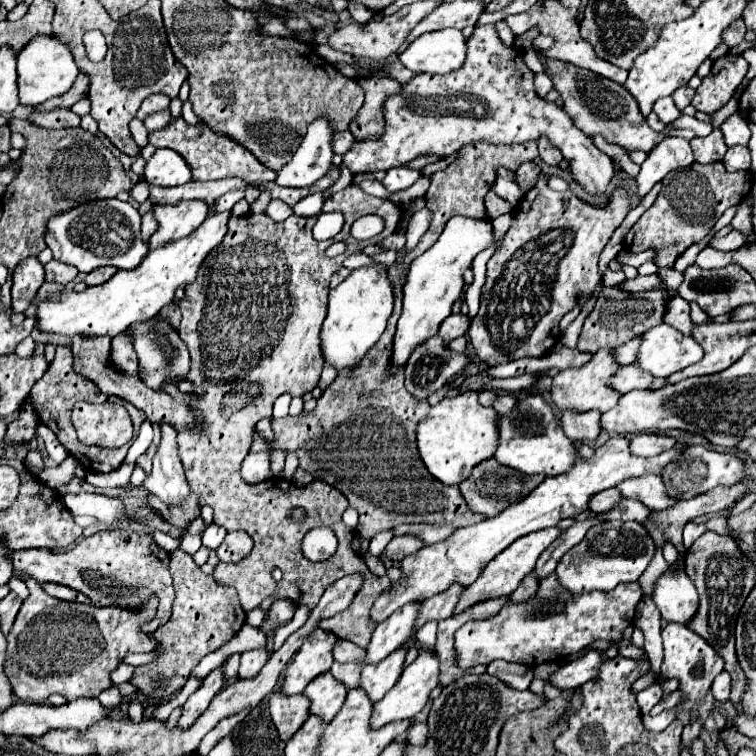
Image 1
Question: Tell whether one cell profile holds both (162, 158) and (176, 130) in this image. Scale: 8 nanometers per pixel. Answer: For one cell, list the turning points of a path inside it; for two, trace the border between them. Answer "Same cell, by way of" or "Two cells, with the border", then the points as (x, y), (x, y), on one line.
Two cells, with the border (146, 162), (153, 157), (153, 153), (155, 153), (157, 148), (174, 149), (185, 158), (189, 167), (191, 167), (192, 180)

